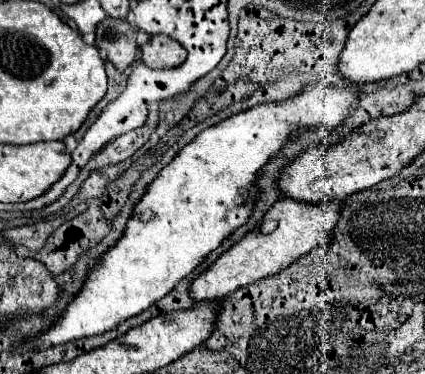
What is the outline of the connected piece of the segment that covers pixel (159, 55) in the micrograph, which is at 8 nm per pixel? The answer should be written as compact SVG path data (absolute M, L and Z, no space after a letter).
M166 35L150 37L150 41L140 47L140 51L144 65L150 69L172 69L186 61L186 49Z

